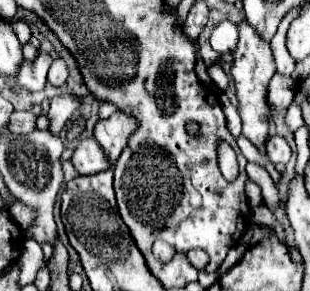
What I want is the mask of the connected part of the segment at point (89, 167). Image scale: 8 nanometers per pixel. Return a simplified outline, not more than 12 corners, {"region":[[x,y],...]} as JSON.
{"region":[[94,138],[78,144],[72,164],[80,174],[112,168],[110,158]]}

